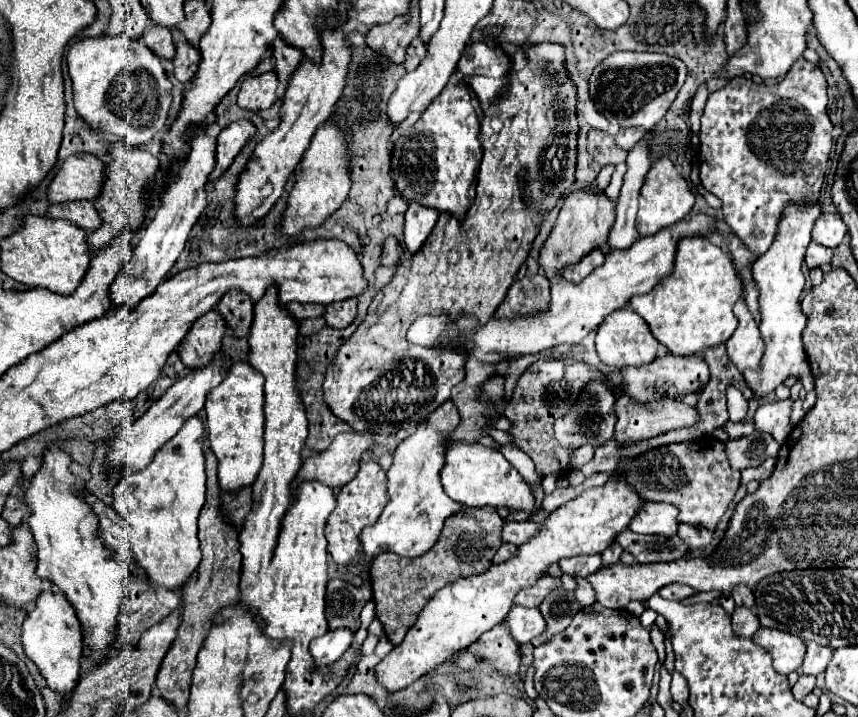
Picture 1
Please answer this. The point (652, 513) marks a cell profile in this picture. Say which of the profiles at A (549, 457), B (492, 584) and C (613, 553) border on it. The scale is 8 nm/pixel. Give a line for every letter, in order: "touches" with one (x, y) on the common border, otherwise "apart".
A: apart
B: touches (635, 514)
C: apart

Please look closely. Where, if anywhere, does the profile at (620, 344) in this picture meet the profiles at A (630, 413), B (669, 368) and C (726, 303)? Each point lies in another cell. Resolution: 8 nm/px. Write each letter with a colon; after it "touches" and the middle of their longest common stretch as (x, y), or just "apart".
A: apart
B: touches (639, 366)
C: touches (645, 322)

